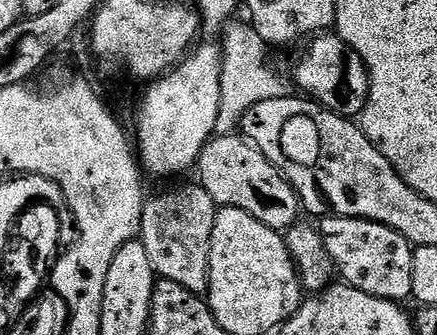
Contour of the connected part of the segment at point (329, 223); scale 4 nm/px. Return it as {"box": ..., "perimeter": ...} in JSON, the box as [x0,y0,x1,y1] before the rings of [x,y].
{"box":[318,216,414,302],"perimeter":[[[345,216],[323,217],[319,221],[318,231],[324,238],[328,259],[343,283],[383,300],[404,302],[412,296],[414,248],[406,238],[402,238],[402,234],[378,222]]]}

